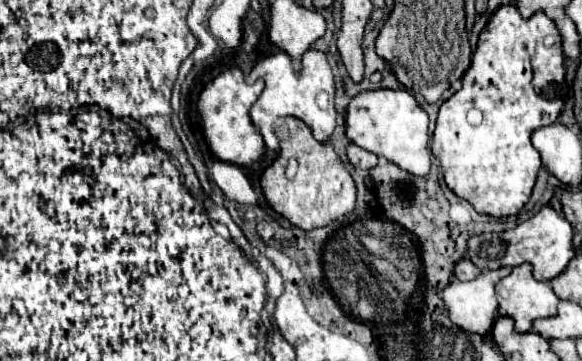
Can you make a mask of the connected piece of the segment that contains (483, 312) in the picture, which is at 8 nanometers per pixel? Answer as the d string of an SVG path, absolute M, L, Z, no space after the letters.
M498 268L498 270L484 270L480 276L468 282L450 282L440 292L440 298L448 308L450 320L470 334L486 334L498 316L498 300L494 294L494 284L508 274L510 274L510 268Z

